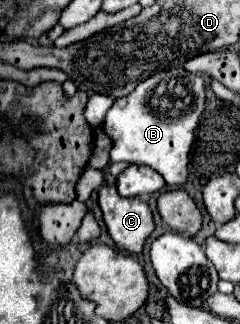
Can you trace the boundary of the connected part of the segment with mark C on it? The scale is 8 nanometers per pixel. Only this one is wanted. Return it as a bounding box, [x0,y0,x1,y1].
[98,186,154,254]

